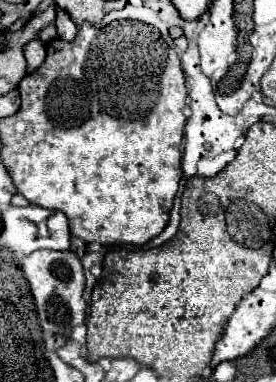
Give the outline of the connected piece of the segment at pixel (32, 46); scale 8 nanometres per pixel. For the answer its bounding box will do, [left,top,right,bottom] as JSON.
[23,40,45,72]

